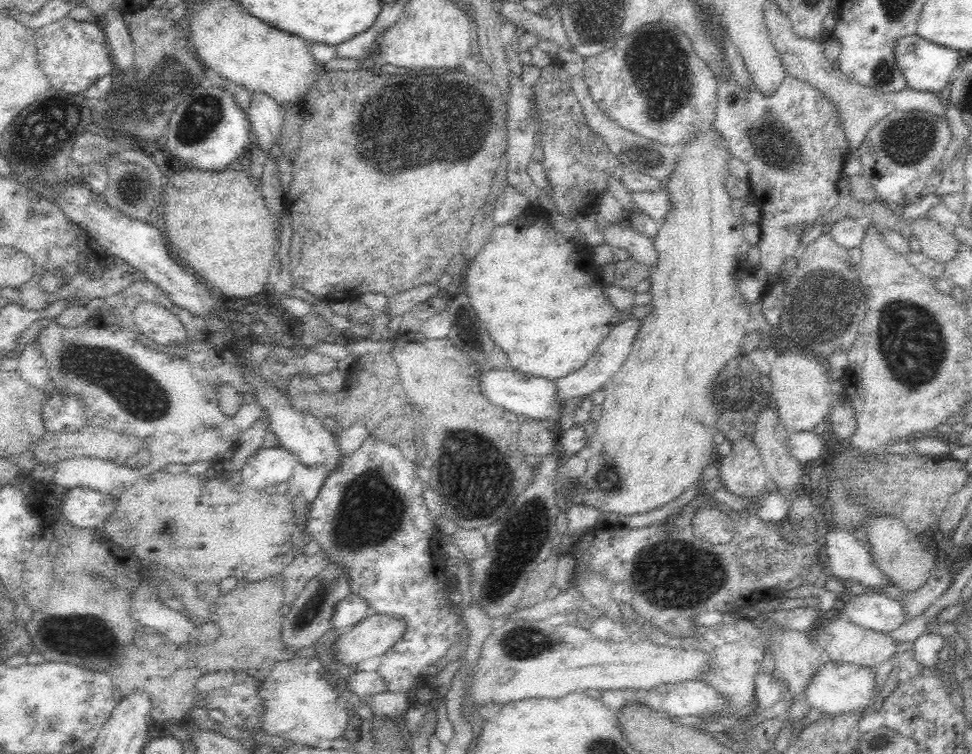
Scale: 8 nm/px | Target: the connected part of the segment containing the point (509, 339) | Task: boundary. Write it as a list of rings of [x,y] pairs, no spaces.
[[[529,205],[520,216],[492,230],[490,240],[470,262],[460,289],[492,340],[508,354],[511,370],[556,382],[578,371],[598,345],[618,326],[625,312],[616,308],[602,293],[603,283],[590,270],[590,260],[556,231],[541,209]]]

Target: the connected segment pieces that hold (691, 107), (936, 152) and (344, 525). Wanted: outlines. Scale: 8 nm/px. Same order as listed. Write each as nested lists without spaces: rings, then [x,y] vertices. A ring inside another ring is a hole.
[[[668,21],[653,22],[619,37],[613,48],[584,58],[583,77],[594,104],[614,124],[639,137],[678,147],[698,130],[710,130],[715,122],[716,79],[708,65],[692,49],[686,33]]]
[[[925,110],[894,111],[870,129],[855,153],[861,158],[862,175],[868,179],[878,199],[899,209],[918,200],[934,168],[945,158],[951,138],[946,116]]]
[[[369,435],[368,438],[352,453],[350,456],[342,456],[340,462],[334,466],[334,470],[327,473],[326,478],[320,487],[317,496],[307,504],[306,510],[306,530],[308,530],[308,540],[314,540],[319,545],[319,550],[324,551],[328,565],[340,565],[348,577],[348,585],[350,585],[350,594],[358,595],[358,597],[366,601],[366,605],[370,605],[373,613],[390,615],[394,619],[402,619],[406,623],[406,630],[403,631],[402,638],[387,650],[381,656],[380,665],[376,670],[378,677],[382,677],[382,683],[386,684],[388,692],[400,693],[408,696],[408,704],[412,706],[418,704],[416,692],[418,692],[418,678],[422,678],[422,670],[428,666],[432,668],[432,664],[436,664],[438,660],[444,660],[444,656],[451,646],[454,646],[461,640],[461,633],[464,630],[464,622],[462,621],[462,612],[458,608],[454,608],[449,599],[450,593],[458,585],[456,578],[457,571],[460,568],[459,564],[453,564],[449,561],[449,556],[441,551],[441,540],[439,536],[445,529],[440,522],[434,518],[434,515],[428,510],[427,504],[423,499],[424,486],[418,477],[418,465],[415,461],[409,460],[398,446],[390,445],[387,442],[376,439],[374,435]]]

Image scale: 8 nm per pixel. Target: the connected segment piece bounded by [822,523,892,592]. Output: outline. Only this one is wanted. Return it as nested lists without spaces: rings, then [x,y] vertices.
[[[835,523],[822,541],[822,554],[827,563],[827,572],[839,579],[852,579],[863,585],[866,591],[885,591],[892,587],[889,578],[874,566],[868,547],[864,547],[848,528],[838,528]]]

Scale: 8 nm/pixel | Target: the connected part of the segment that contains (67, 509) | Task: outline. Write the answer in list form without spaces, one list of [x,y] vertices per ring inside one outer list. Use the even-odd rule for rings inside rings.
[[[74,487],[67,490],[66,498],[62,498],[59,512],[62,520],[76,527],[100,528],[102,520],[112,514],[112,506],[116,504],[114,500],[110,495],[90,488]]]

